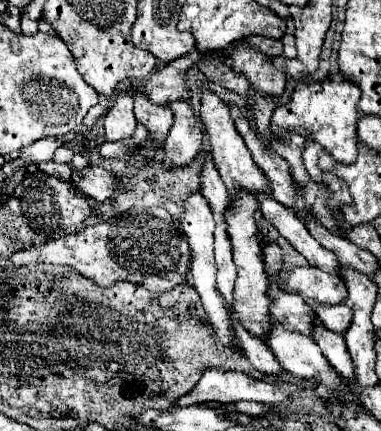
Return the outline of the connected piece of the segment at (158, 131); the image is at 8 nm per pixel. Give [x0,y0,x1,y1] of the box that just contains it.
[134,93,174,147]

